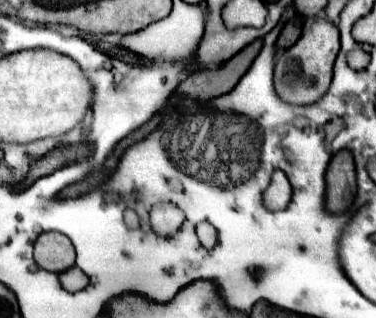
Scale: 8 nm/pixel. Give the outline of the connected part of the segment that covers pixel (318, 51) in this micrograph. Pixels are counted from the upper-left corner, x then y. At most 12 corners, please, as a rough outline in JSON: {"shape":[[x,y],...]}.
{"shape":[[318,17],[274,67],[276,93],[308,105],[326,93],[338,27]]}

